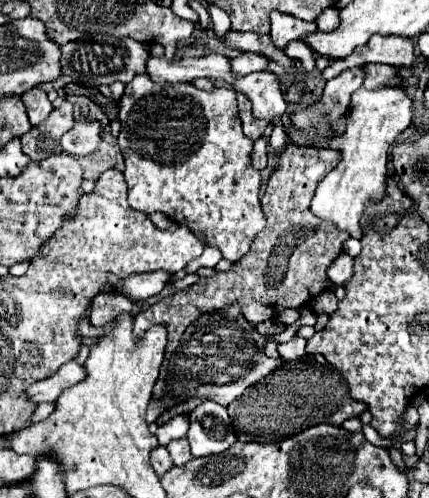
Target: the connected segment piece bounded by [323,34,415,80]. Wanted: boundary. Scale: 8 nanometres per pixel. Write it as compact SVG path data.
M371 36L365 46L359 46L347 58L331 60L331 64L323 70L325 80L339 76L343 70L363 66L367 62L383 62L395 68L411 66L413 62L413 42L409 38L395 38L395 36Z

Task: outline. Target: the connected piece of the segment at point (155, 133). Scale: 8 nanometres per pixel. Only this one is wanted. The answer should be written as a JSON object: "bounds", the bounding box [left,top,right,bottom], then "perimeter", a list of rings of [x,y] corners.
{"bounds":[119,74,265,262],"perimeter":[[[139,74],[139,78],[135,78],[135,82],[129,82],[125,86],[125,92],[119,100],[119,120],[121,120],[121,132],[119,132],[119,146],[125,158],[125,180],[129,186],[129,204],[135,210],[141,210],[145,214],[153,214],[153,212],[163,212],[167,214],[173,222],[187,226],[203,244],[209,246],[217,246],[223,254],[223,258],[237,262],[243,254],[249,252],[251,240],[255,238],[257,232],[261,232],[265,228],[265,214],[259,202],[259,188],[261,188],[261,176],[259,172],[251,166],[249,160],[249,152],[253,148],[253,142],[243,134],[243,126],[239,120],[239,110],[237,110],[237,94],[231,88],[215,88],[213,92],[205,92],[205,90],[197,90],[191,84],[163,84],[159,88],[159,84],[155,84],[149,74]]]}

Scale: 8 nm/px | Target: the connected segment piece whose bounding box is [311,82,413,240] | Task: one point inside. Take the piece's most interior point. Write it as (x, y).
(374, 120)

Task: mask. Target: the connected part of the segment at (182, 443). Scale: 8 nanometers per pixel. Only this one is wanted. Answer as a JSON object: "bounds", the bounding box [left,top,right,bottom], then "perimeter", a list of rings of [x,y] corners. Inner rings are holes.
{"bounds":[167,437,191,466],"perimeter":[[[187,437],[172,440],[167,444],[167,450],[169,450],[175,466],[183,466],[183,464],[187,464],[191,460],[191,452],[189,452],[189,446],[187,446]]]}

